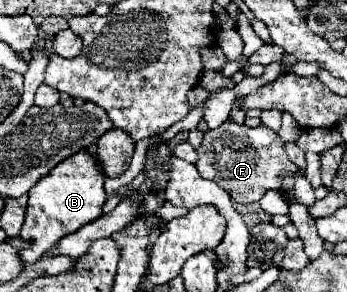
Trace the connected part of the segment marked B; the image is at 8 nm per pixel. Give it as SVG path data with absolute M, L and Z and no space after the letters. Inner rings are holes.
M82 150L62 160L58 168L50 170L50 176L44 176L38 184L34 184L34 188L30 188L26 220L20 232L20 238L24 242L30 242L30 246L18 250L20 260L24 264L40 260L48 250L52 250L58 244L58 240L72 234L74 230L80 230L84 224L90 224L102 214L106 192L104 192L104 176L100 176L98 170L100 168L94 154Z

